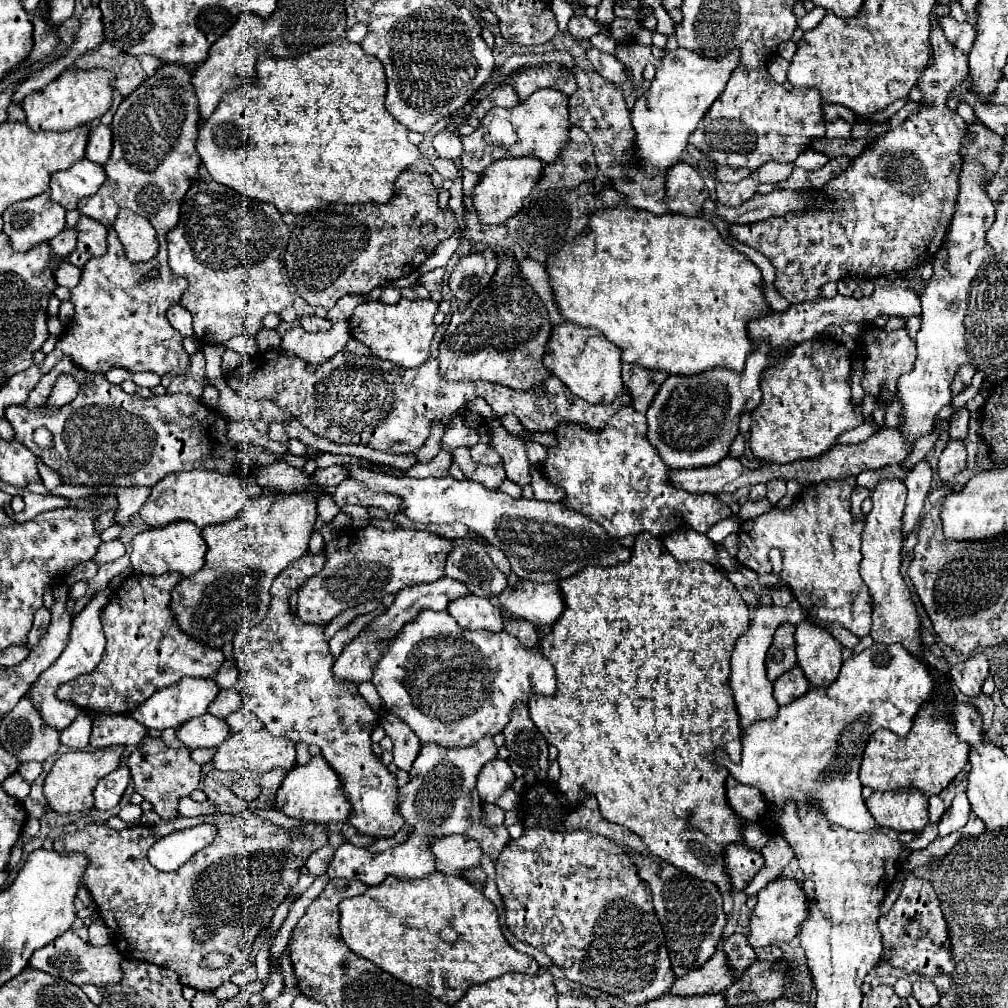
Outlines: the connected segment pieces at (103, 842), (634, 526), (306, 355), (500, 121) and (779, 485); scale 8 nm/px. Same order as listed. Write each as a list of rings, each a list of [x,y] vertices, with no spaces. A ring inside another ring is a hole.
[[[241,812],[239,816],[227,816],[227,814],[209,814],[209,816],[195,816],[195,818],[177,818],[171,824],[161,822],[155,828],[143,828],[143,826],[131,826],[127,830],[113,830],[105,824],[91,824],[83,830],[77,830],[73,834],[63,834],[55,838],[53,848],[57,852],[83,852],[89,856],[89,868],[85,872],[85,888],[91,892],[99,916],[103,918],[105,926],[111,932],[111,944],[121,952],[123,958],[129,960],[147,960],[151,964],[159,964],[165,968],[175,970],[183,984],[211,992],[219,984],[227,982],[231,974],[235,972],[247,972],[252,981],[257,980],[255,962],[251,961],[251,944],[259,936],[261,928],[273,918],[275,908],[285,900],[287,896],[287,876],[299,876],[299,868],[305,866],[307,858],[323,848],[327,844],[327,824],[311,824],[301,822],[299,828],[287,830],[283,826],[277,826],[273,822],[261,820],[257,816],[251,816],[249,812]],[[189,824],[215,824],[217,836],[215,840],[193,854],[177,872],[159,872],[153,868],[153,864],[147,858],[147,850],[163,836],[169,836],[177,830],[189,828]],[[195,926],[207,926],[215,932],[213,940],[195,944],[191,940],[191,932]],[[209,952],[223,952],[231,956],[231,964],[225,970],[209,970],[201,968],[201,960]]]
[[[633,406],[621,408],[603,432],[587,432],[581,426],[561,426],[555,432],[557,446],[549,448],[549,458],[543,464],[547,480],[567,490],[563,504],[583,512],[599,522],[611,536],[639,536],[649,532],[655,538],[665,538],[677,530],[696,530],[706,534],[711,526],[731,516],[729,506],[715,496],[691,496],[677,492],[667,484],[667,464],[647,444],[647,418]]]
[[[335,322],[331,330],[317,334],[309,334],[301,326],[293,326],[283,336],[281,348],[317,366],[327,362],[339,350],[345,350],[349,338],[351,336],[347,332],[347,322]]]
[[[553,88],[537,90],[527,100],[511,108],[491,108],[479,124],[479,128],[463,138],[463,168],[475,174],[481,174],[491,162],[501,158],[521,158],[533,156],[545,164],[553,162],[559,156],[559,148],[567,140],[569,118],[567,118],[567,96],[555,92]]]
[[[771,480],[767,482],[767,500],[771,504],[777,504],[785,496],[785,480]]]

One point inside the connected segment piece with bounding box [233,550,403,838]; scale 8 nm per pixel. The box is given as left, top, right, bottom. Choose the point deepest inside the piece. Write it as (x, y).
(285, 679)

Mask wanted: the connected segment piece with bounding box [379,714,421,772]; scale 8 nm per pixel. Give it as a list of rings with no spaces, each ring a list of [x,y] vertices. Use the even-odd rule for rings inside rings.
[[[383,714],[379,724],[385,728],[387,736],[393,740],[393,756],[395,756],[393,762],[397,764],[399,770],[409,772],[419,754],[421,740],[403,720],[395,718],[393,714]]]

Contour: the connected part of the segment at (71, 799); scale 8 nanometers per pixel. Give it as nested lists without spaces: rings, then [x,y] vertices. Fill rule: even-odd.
[[[107,746],[103,750],[93,750],[93,752],[79,750],[79,752],[61,754],[45,780],[45,796],[49,800],[49,808],[59,814],[91,810],[93,808],[93,790],[95,790],[97,782],[121,766],[123,752],[125,752],[125,746]]]

